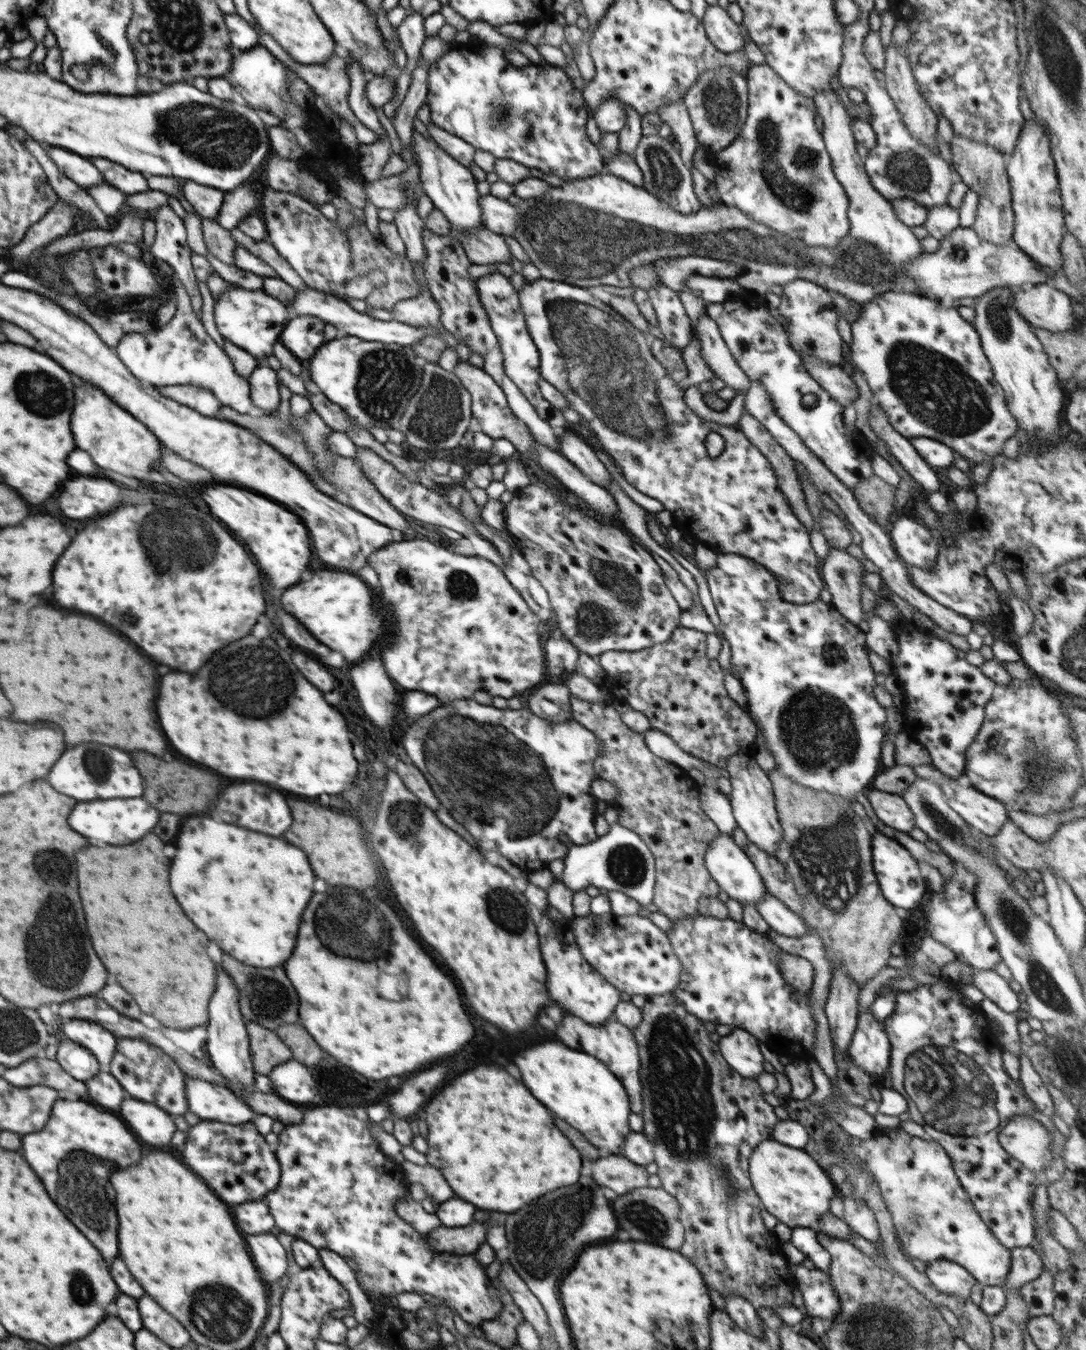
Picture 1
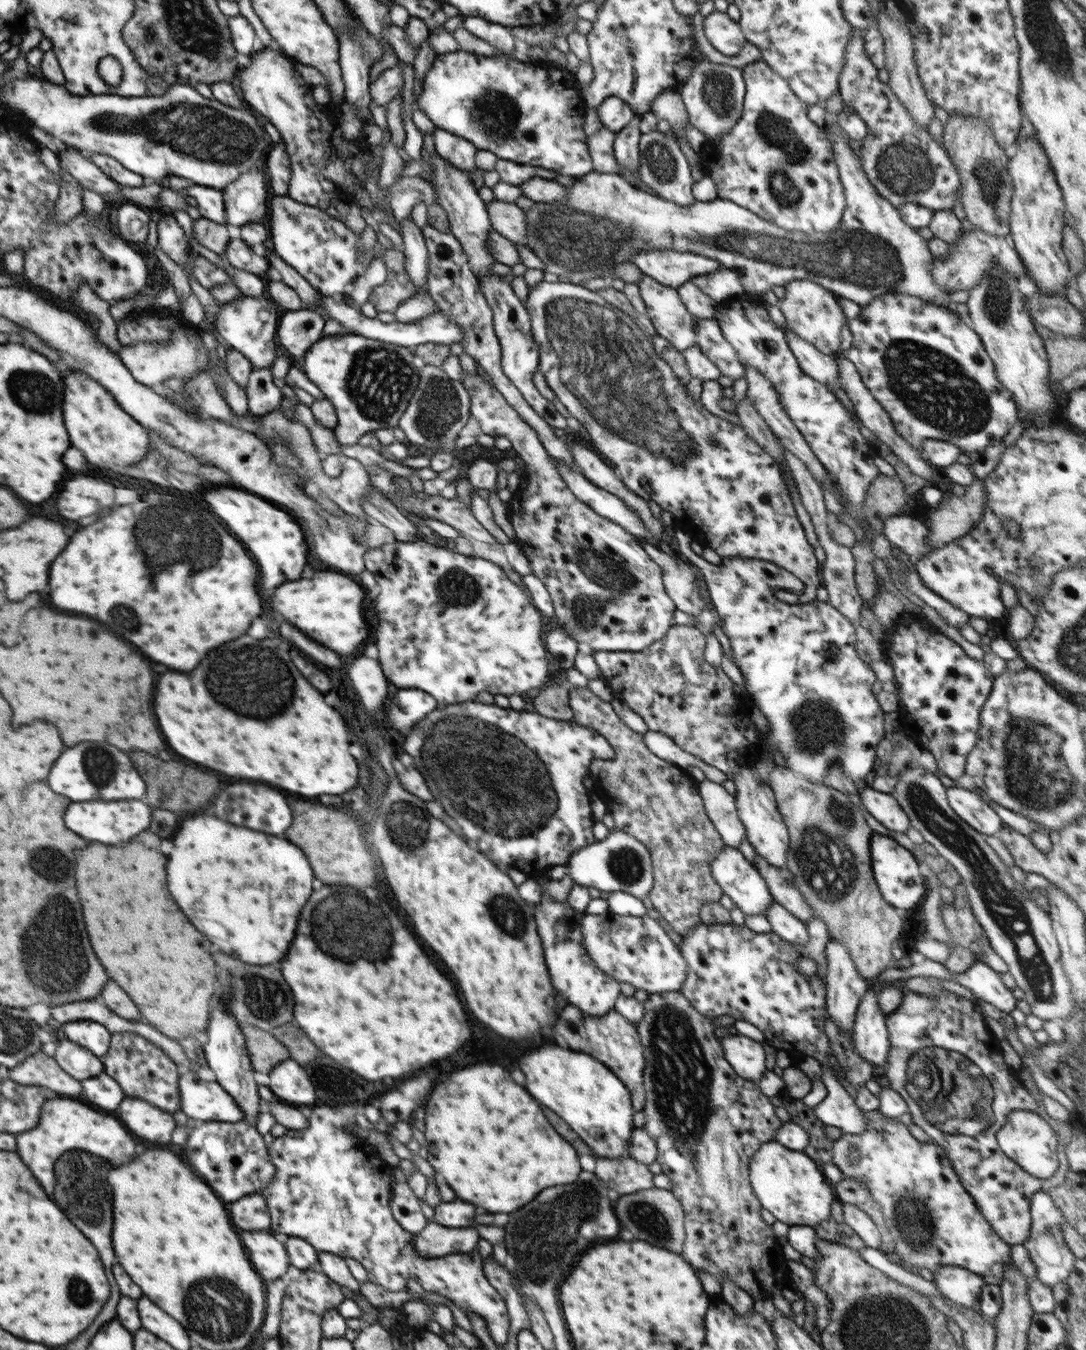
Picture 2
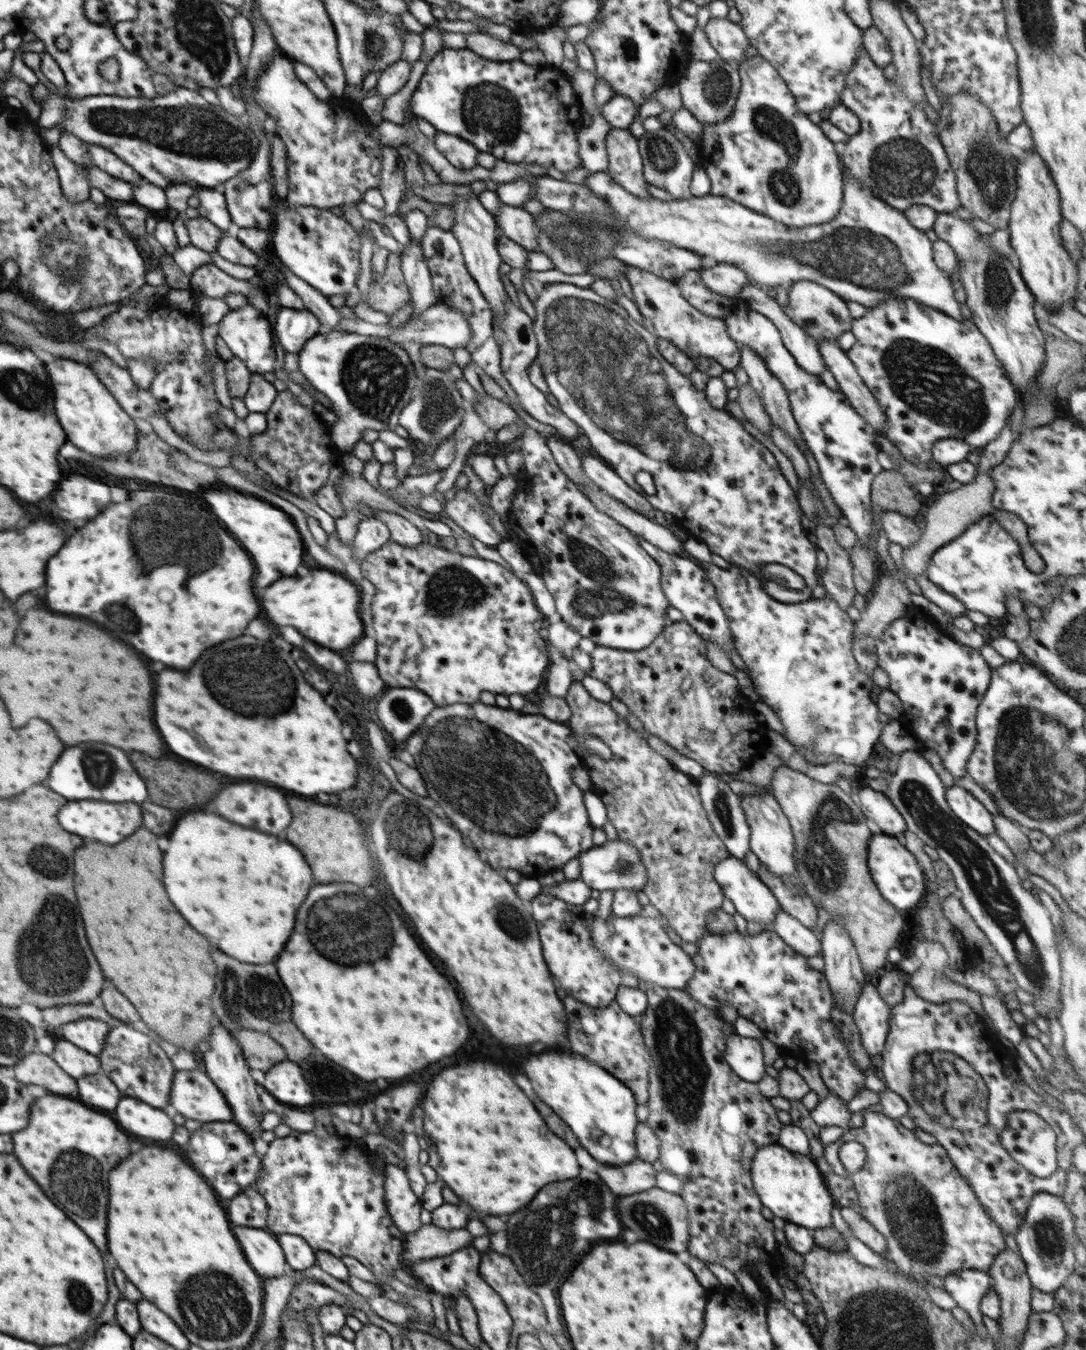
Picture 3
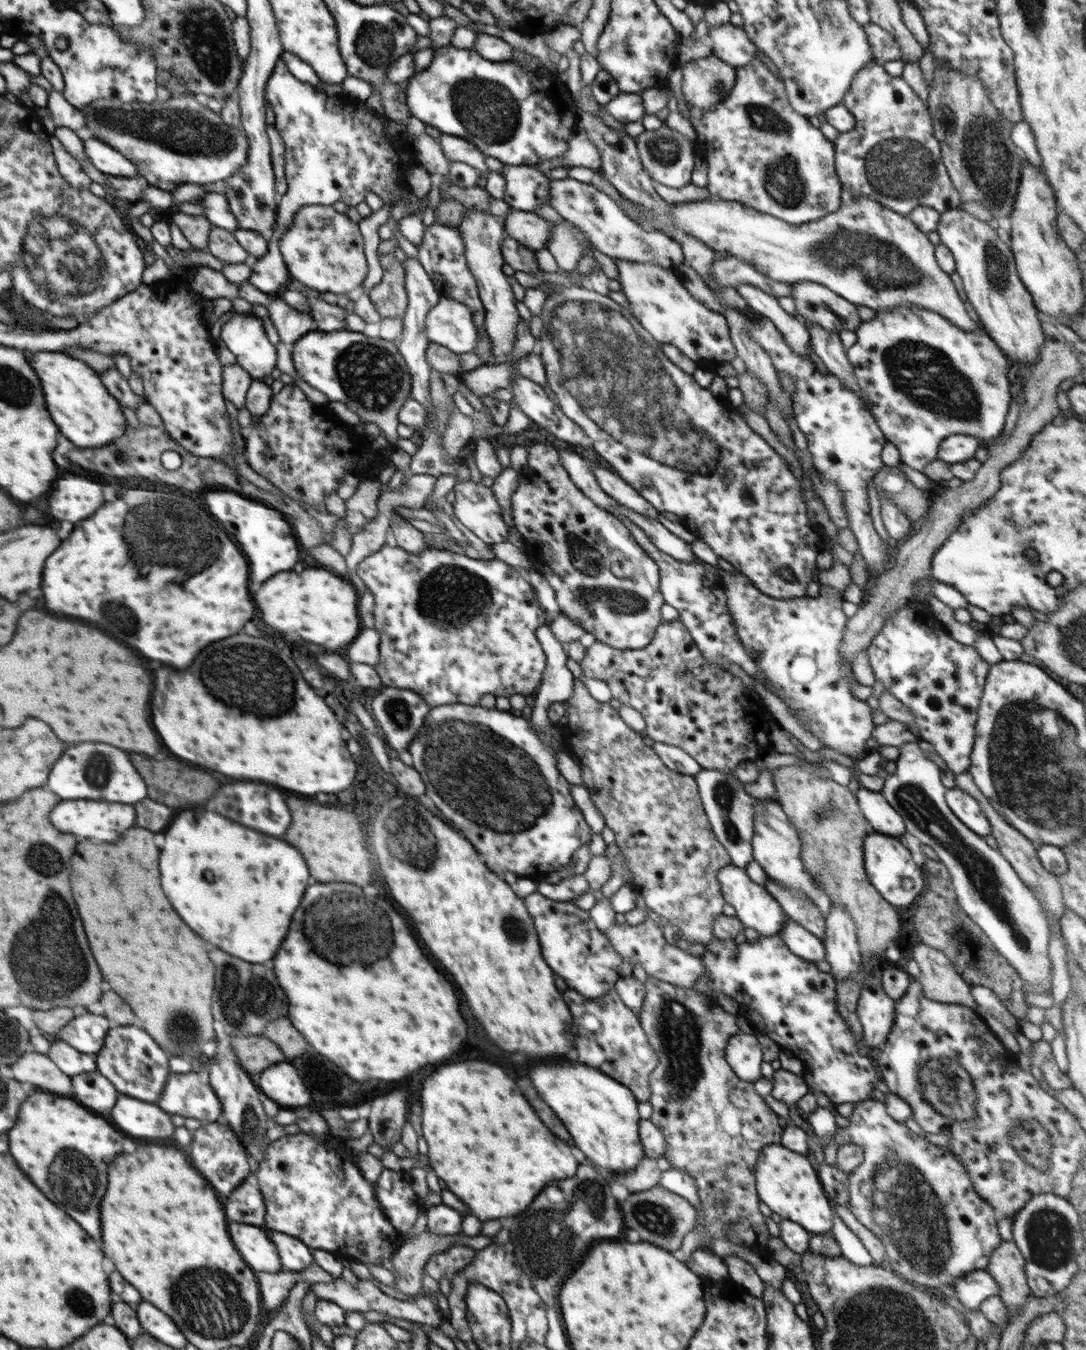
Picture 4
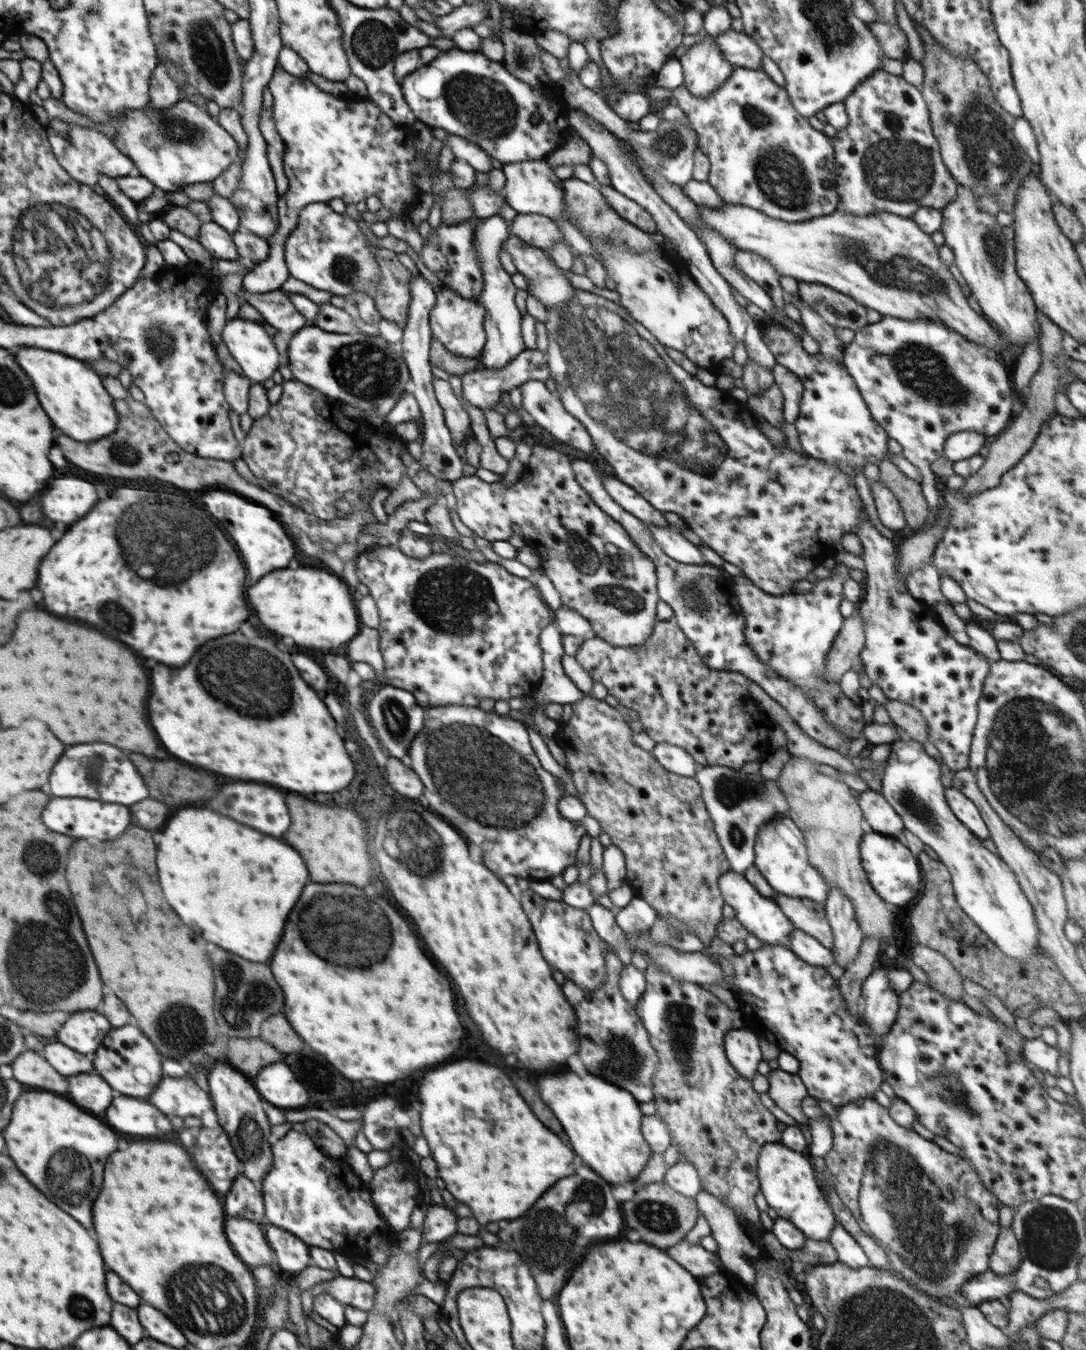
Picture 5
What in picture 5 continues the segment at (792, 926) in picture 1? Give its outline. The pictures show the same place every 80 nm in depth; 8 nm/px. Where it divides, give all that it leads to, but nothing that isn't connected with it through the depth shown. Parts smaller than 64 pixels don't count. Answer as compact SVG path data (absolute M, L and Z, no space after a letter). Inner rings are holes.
M794 927L791 932L789 950L808 964L825 967L835 963L832 950L825 948L816 938Z

